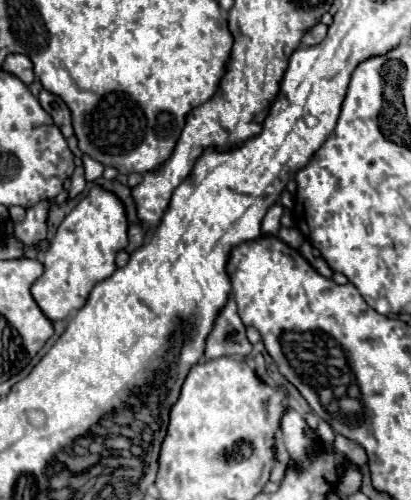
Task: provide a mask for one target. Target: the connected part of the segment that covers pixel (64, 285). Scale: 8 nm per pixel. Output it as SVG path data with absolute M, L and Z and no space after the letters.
M93 186L89 194L65 216L43 254L43 276L33 284L31 294L49 320L75 314L87 302L89 290L115 272L115 254L127 246L127 214L123 202L109 190Z

